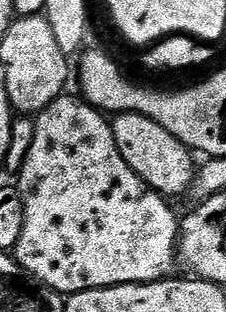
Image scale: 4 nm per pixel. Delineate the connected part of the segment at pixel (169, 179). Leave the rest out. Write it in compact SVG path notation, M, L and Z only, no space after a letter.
M116 114L110 119L113 140L117 144L117 152L133 168L133 172L150 190L164 196L171 194L188 193L189 187L195 177L197 162L194 162L192 151L187 149L185 143L177 140L161 124L149 120L140 114Z

